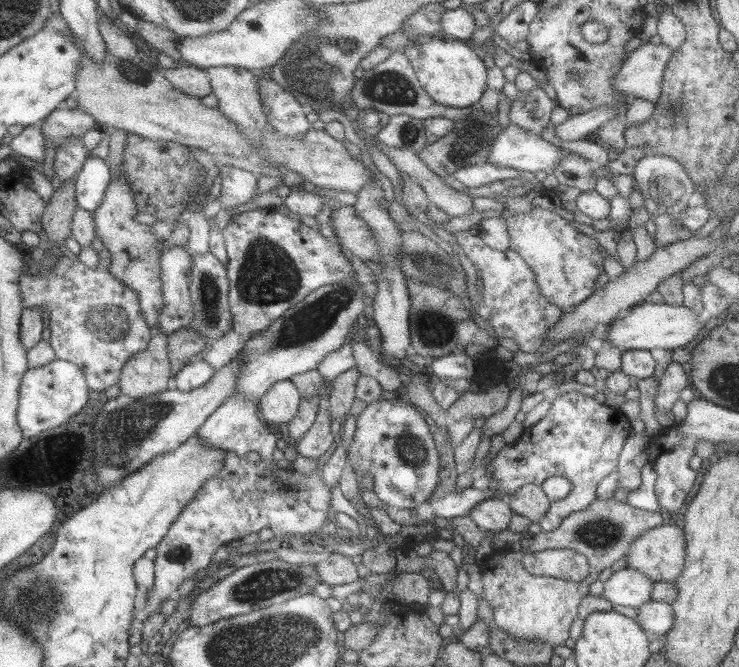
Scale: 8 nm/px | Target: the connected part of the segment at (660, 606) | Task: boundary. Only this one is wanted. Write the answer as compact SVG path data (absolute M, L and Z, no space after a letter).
M652 600L637 608L637 621L640 626L652 637L654 635L664 636L674 626L674 608L671 604Z

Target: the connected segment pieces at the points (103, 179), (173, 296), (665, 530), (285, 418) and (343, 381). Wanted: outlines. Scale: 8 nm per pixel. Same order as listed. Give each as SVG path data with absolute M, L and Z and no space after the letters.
M90 156L84 170L77 177L77 198L80 208L96 213L105 203L113 184L109 160Z
M174 247L163 252L166 309L159 317L156 334L174 335L195 320L196 306L191 290L194 256L190 248Z
M673 522L657 526L642 533L638 539L634 540L630 545L630 551L624 557L628 562L628 568L642 572L654 582L675 582L678 575L682 573L686 560L685 531Z
M280 380L264 396L262 410L268 422L286 429L302 409L304 397L298 385L290 380Z
M354 368L339 376L332 392L333 417L341 421L348 419L354 402L358 400L358 381L363 373L360 368Z

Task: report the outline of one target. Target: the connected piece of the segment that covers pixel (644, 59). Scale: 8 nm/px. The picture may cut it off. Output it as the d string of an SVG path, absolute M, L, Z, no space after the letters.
M650 40L629 51L612 85L630 98L644 98L656 103L661 93L664 71L674 50Z

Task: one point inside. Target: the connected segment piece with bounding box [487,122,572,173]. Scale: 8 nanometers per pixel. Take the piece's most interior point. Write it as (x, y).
(517, 148)

